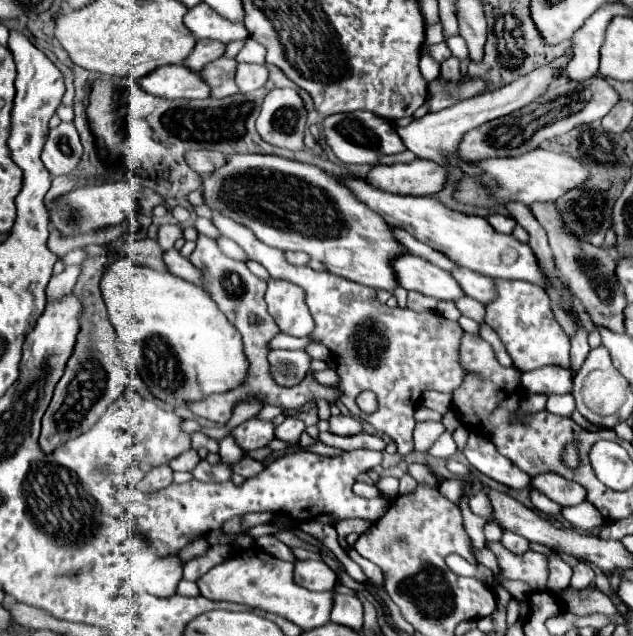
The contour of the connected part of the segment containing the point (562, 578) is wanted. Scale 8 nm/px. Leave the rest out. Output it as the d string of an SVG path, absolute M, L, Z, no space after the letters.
M532 542L530 548L532 548L532 550L538 550L538 552L544 552L544 554L550 558L550 578L548 578L548 588L550 588L550 590L564 590L564 588L570 584L572 568L560 558L560 554L554 554L552 548L548 548L548 546L544 546L544 544Z

